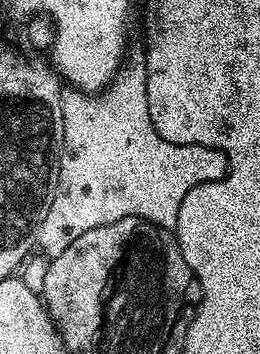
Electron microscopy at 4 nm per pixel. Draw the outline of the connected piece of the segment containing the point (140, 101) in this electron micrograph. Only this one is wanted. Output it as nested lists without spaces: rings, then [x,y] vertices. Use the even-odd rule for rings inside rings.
[[[136,57],[133,63],[125,62],[103,91],[85,93],[68,89],[61,94],[60,100],[64,136],[58,144],[54,186],[36,231],[36,242],[39,250],[45,251],[45,256],[62,253],[62,249],[66,249],[70,241],[78,241],[82,233],[90,233],[90,229],[98,229],[98,225],[122,221],[122,217],[138,217],[160,227],[175,228],[182,197],[186,197],[190,189],[223,179],[228,173],[228,157],[217,147],[166,139],[158,130],[146,101],[143,58]]]

